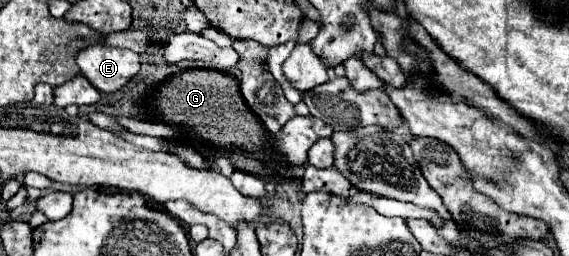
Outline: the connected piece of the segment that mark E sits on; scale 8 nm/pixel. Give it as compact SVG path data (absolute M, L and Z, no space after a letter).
M89 46L81 50L75 58L81 74L99 90L99 92L115 92L125 86L141 66L139 54L121 48L107 46Z

